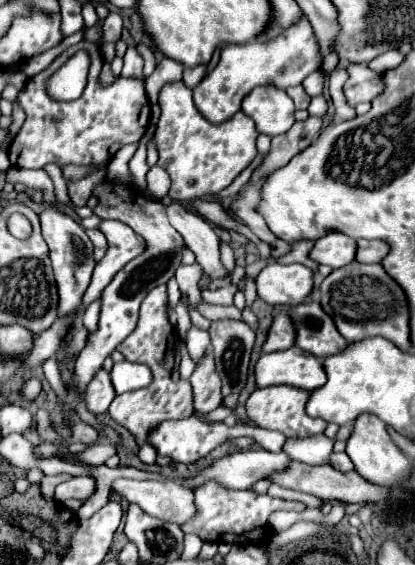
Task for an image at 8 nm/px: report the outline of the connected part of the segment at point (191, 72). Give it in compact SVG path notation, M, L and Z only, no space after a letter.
M199 65L192 69L186 69L183 72L183 81L185 85L193 89L204 78L205 72L206 72L205 65Z

